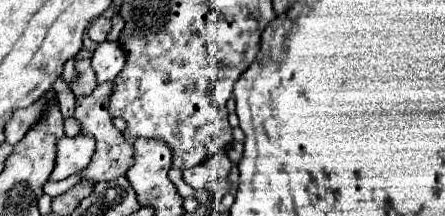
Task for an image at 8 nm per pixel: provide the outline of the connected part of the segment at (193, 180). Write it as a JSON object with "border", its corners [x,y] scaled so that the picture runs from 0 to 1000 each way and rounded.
{"border":[[[445,759],[436,778],[413,787],[413,843],[427,852],[431,870],[463,870],[467,843],[467,787],[458,759]]]}

